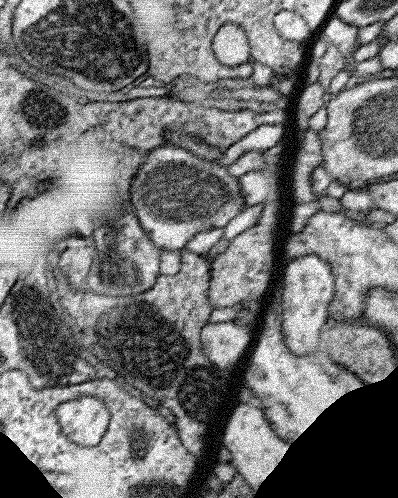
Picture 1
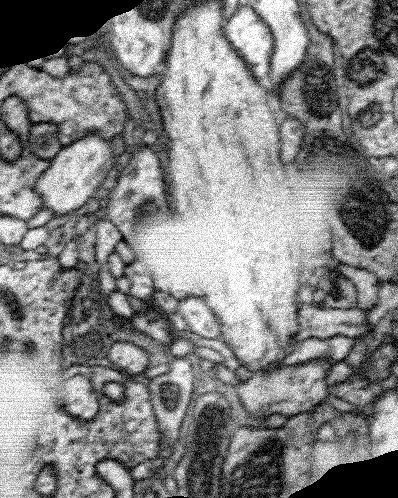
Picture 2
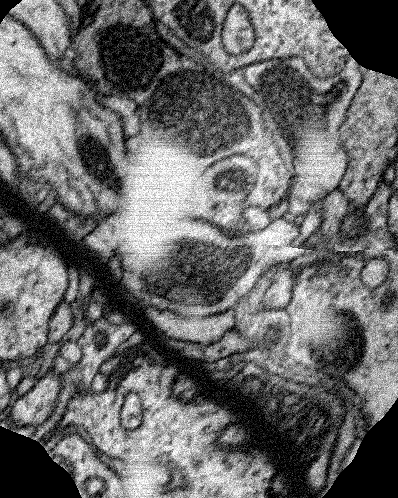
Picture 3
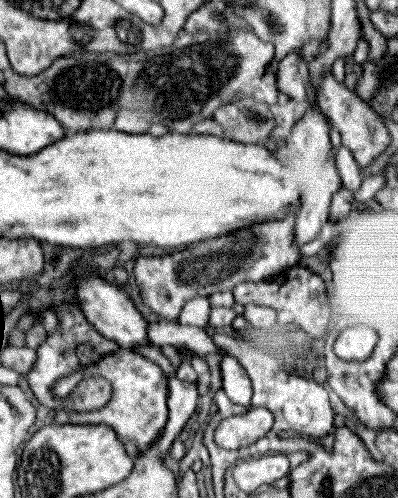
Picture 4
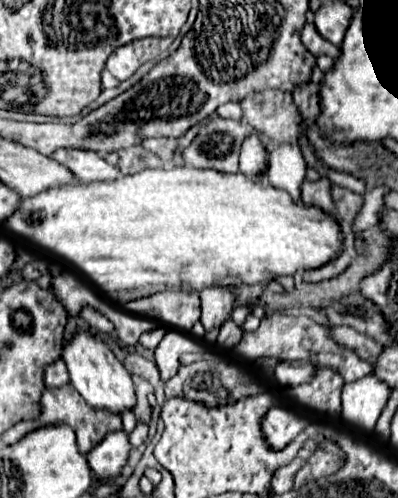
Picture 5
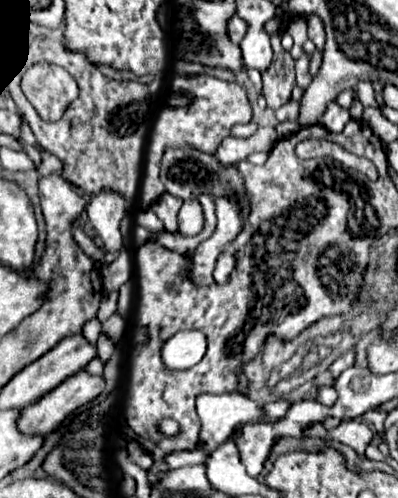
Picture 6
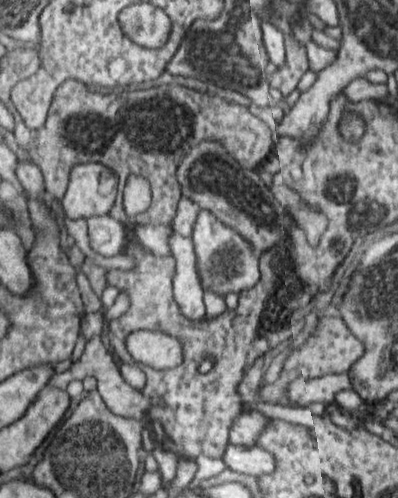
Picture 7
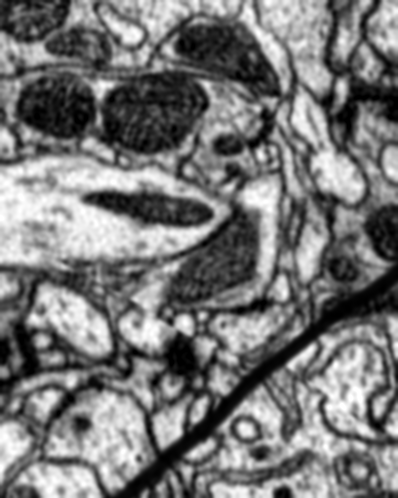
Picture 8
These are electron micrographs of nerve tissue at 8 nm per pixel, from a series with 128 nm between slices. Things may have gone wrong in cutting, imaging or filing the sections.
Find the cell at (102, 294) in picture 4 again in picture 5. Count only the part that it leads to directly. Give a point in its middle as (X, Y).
(103, 381)

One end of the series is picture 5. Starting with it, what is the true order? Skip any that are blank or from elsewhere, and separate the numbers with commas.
5, 2, 4, 8, 3, 1, 7, 6

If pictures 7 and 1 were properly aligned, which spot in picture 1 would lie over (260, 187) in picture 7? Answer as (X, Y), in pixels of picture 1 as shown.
(98, 223)

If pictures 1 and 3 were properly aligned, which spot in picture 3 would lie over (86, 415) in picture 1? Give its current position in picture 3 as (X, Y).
(246, 32)

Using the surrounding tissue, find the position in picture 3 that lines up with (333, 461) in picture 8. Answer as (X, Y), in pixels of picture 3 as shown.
(184, 476)

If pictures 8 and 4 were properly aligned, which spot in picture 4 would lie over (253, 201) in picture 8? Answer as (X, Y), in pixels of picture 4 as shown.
(280, 173)

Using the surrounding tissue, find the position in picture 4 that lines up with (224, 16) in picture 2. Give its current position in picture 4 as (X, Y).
(5, 159)

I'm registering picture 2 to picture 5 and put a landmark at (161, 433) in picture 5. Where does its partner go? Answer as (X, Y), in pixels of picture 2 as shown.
(14, 259)

